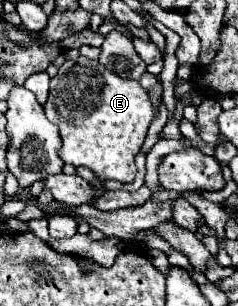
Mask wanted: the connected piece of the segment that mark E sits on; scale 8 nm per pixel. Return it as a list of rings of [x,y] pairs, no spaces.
[[[82,55],[78,59],[66,59],[58,75],[50,81],[50,95],[44,111],[60,129],[64,145],[58,155],[64,163],[76,167],[84,165],[106,179],[122,183],[134,181],[134,157],[154,119],[154,107],[138,81],[122,79],[104,69],[102,63]]]

